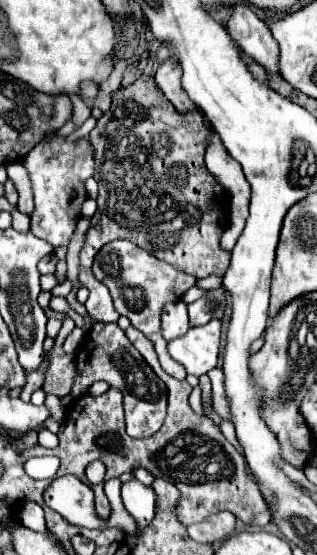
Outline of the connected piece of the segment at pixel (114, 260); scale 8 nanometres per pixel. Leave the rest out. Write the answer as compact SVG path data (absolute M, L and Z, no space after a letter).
M111 241L105 247L101 247L101 251L95 255L95 261L93 261L93 273L109 289L113 303L117 307L117 313L129 317L131 325L135 329L143 331L145 337L153 341L161 367L171 377L185 379L185 375L187 375L185 367L179 365L175 359L171 359L171 355L167 353L167 341L161 335L159 317L161 317L163 305L169 301L179 301L183 297L183 293L195 285L197 279L169 263L159 261L155 255L147 253L145 249L141 249L139 245L135 245L131 241Z

